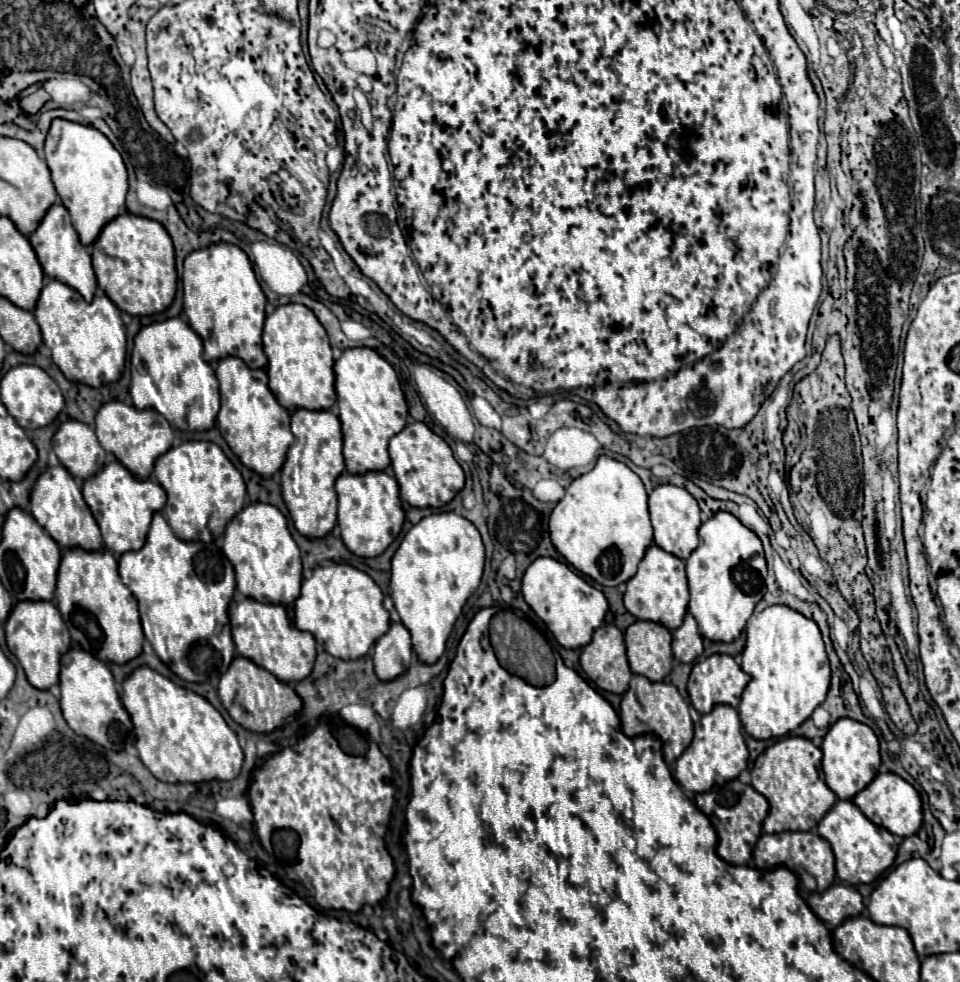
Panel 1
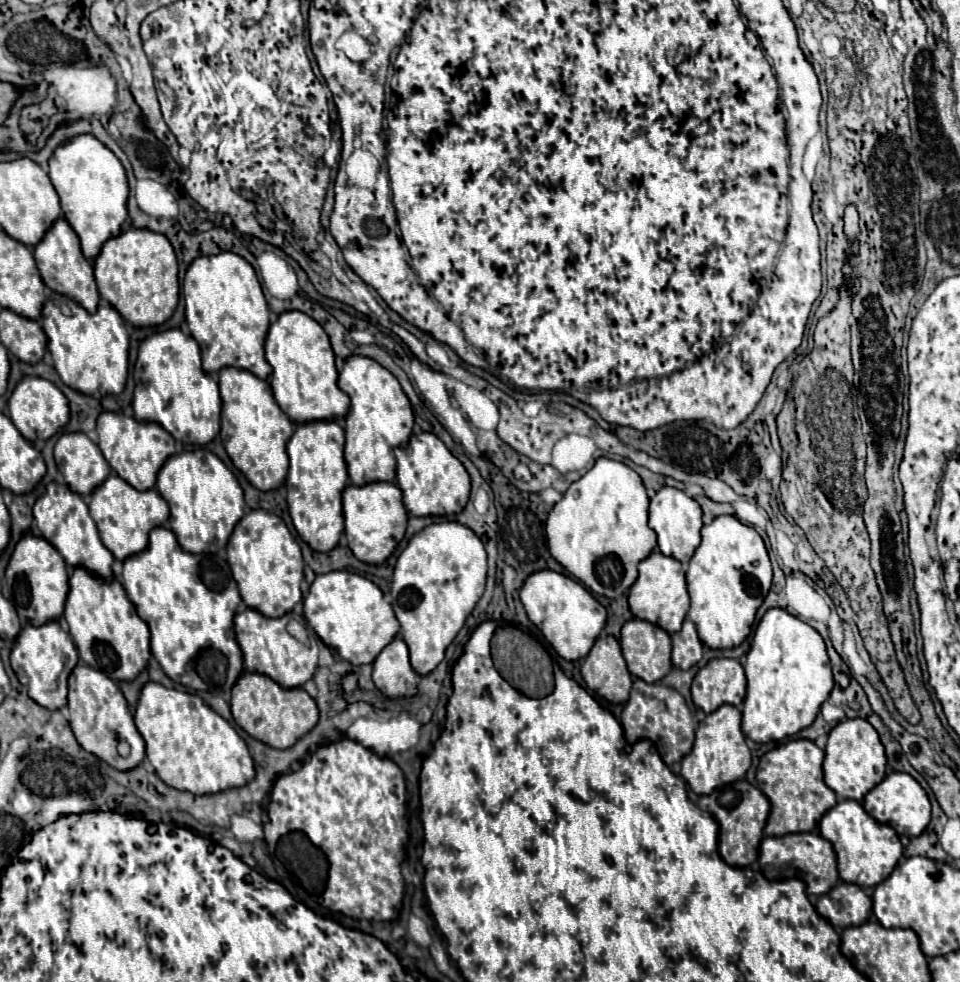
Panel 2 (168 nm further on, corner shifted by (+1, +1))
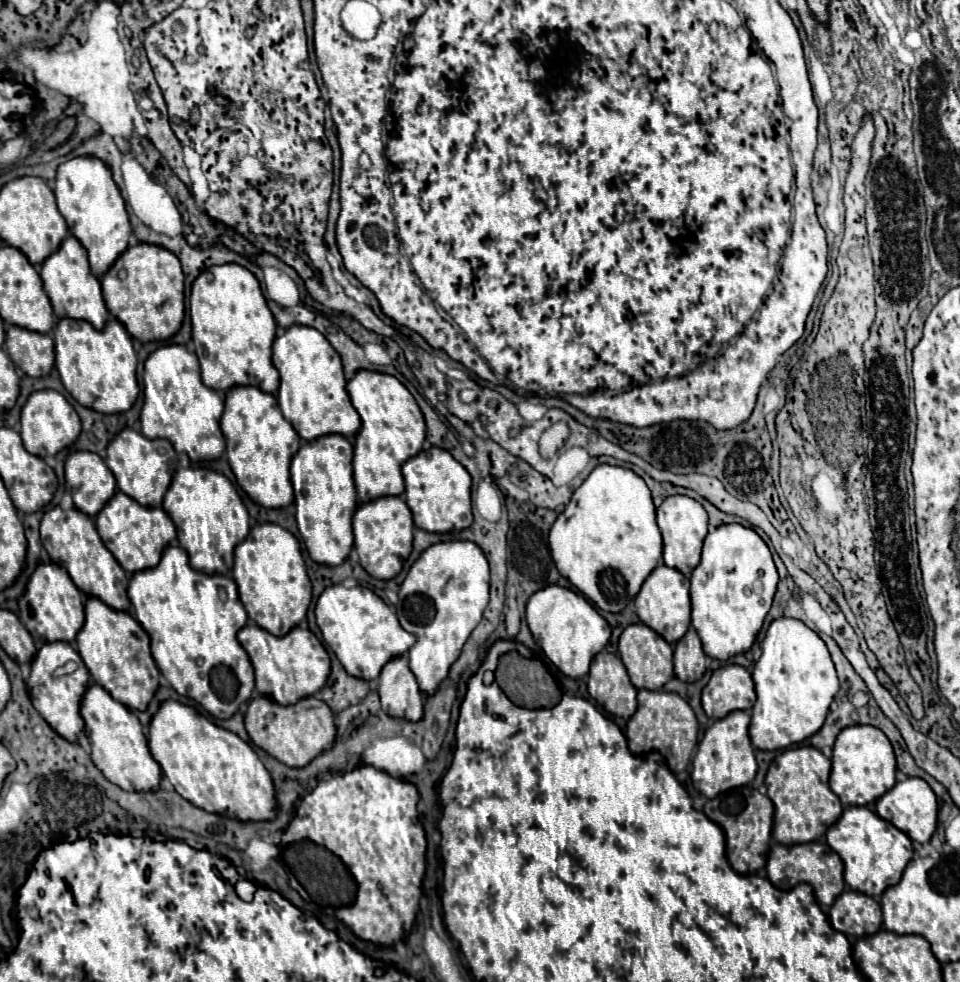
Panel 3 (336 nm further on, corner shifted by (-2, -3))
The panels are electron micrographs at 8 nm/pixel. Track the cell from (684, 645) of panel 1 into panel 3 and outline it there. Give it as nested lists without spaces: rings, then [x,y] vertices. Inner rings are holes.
[[[694,628],[674,644],[674,674],[684,682],[698,680],[706,670],[706,654]]]

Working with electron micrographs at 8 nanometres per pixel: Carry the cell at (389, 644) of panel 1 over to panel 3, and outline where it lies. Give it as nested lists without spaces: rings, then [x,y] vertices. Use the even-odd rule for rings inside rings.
[[[406,654],[392,658],[378,676],[378,694],[382,710],[394,718],[420,720],[422,718],[422,692],[416,676],[408,666]]]

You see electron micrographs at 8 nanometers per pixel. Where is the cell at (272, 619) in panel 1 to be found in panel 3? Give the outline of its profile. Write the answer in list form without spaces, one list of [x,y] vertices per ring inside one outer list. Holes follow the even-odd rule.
[[[246,624],[238,632],[238,640],[248,652],[254,666],[258,694],[272,698],[276,704],[296,704],[300,698],[316,694],[326,684],[326,678],[330,674],[330,658],[324,646],[316,636],[312,636],[308,628],[296,626],[284,636],[274,636],[256,624]]]

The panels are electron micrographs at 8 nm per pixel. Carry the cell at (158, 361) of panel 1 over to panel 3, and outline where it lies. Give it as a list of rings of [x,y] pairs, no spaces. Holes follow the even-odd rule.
[[[166,344],[154,350],[144,362],[144,406],[140,412],[142,434],[146,438],[172,440],[176,452],[184,452],[192,462],[214,460],[224,450],[220,416],[224,410],[222,396],[204,386],[194,352],[182,344]]]

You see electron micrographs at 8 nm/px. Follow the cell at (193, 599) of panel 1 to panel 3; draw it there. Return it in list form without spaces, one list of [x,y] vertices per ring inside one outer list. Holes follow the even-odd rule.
[[[166,546],[164,552],[162,552],[162,558],[160,558],[160,564],[154,566],[154,568],[146,568],[146,570],[140,570],[140,572],[134,572],[130,582],[128,582],[128,598],[130,598],[130,604],[134,608],[134,616],[136,620],[142,624],[142,628],[148,632],[150,640],[152,640],[152,658],[156,660],[160,672],[166,676],[166,680],[170,682],[170,686],[182,694],[182,696],[188,696],[188,698],[194,698],[196,702],[200,702],[214,718],[230,718],[234,712],[238,712],[240,704],[246,704],[252,694],[254,694],[254,672],[252,672],[252,664],[250,664],[250,658],[246,654],[246,650],[240,646],[236,634],[238,630],[248,622],[248,616],[246,616],[246,610],[238,598],[238,588],[236,588],[236,582],[226,576],[226,574],[204,574],[200,570],[194,570],[190,564],[188,564],[188,556],[186,552],[180,548],[180,546]]]

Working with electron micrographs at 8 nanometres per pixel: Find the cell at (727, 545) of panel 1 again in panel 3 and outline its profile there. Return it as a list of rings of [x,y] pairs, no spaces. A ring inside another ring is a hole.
[[[722,524],[718,528],[712,528],[704,540],[702,560],[692,570],[690,576],[692,626],[704,644],[704,652],[718,660],[728,660],[736,654],[748,652],[772,606],[776,584],[778,584],[778,572],[772,562],[772,554],[766,542],[752,528],[744,528],[742,524]]]

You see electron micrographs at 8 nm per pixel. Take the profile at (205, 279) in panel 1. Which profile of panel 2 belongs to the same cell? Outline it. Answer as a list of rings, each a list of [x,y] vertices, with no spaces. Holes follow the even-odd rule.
[[[221,252],[193,260],[183,280],[185,318],[191,336],[197,340],[207,374],[219,372],[225,366],[253,372],[265,380],[273,368],[265,360],[263,344],[269,330],[269,308],[253,266],[233,254]]]

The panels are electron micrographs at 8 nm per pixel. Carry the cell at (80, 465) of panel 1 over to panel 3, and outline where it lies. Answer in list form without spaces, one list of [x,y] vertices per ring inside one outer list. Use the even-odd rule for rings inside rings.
[[[72,452],[64,462],[64,472],[74,506],[88,516],[96,516],[96,512],[116,494],[114,474],[94,452]]]

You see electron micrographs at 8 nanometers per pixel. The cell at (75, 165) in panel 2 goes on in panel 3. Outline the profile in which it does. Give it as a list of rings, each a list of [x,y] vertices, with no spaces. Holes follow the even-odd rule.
[[[92,154],[76,156],[58,166],[54,194],[58,210],[70,228],[70,234],[76,236],[88,252],[92,274],[98,278],[104,276],[104,272],[114,264],[114,260],[128,248],[128,240],[132,234],[126,204],[120,194],[120,188],[112,180],[110,168],[104,164],[104,160]]]

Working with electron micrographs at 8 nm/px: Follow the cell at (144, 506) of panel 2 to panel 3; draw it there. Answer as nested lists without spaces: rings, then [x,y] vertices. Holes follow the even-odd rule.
[[[116,492],[108,504],[96,514],[96,528],[104,546],[114,554],[126,572],[138,572],[152,568],[160,562],[162,550],[176,538],[172,518],[160,506],[142,506],[124,492]]]

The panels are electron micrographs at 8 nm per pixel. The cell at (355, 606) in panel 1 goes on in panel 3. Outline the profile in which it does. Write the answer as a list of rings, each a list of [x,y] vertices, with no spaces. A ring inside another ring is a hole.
[[[328,586],[318,598],[314,614],[324,642],[336,654],[344,670],[356,678],[376,680],[382,666],[390,658],[406,654],[410,646],[416,642],[416,638],[400,626],[392,608],[370,588],[364,586]]]

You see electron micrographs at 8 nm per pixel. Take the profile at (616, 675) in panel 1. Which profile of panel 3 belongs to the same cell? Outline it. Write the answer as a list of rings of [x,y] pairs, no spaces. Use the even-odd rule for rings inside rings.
[[[598,652],[588,672],[590,696],[614,716],[630,718],[636,712],[636,688],[632,686],[628,672],[618,654]]]

